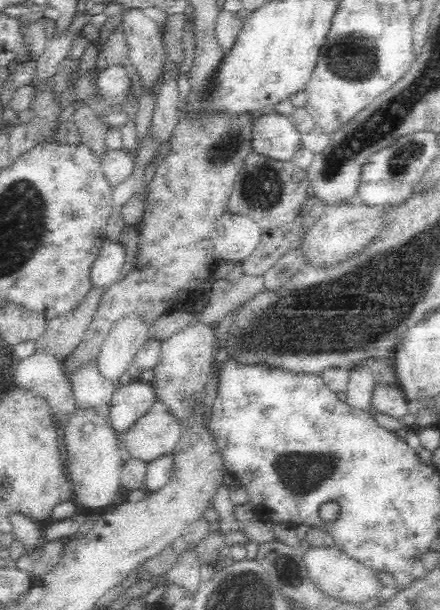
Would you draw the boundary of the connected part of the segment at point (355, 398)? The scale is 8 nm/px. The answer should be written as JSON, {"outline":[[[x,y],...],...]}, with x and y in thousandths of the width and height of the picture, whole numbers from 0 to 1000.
{"outline":[[[823,598],[798,608],[789,631],[789,659],[805,667],[848,672],[848,651],[857,628],[845,600]]]}

